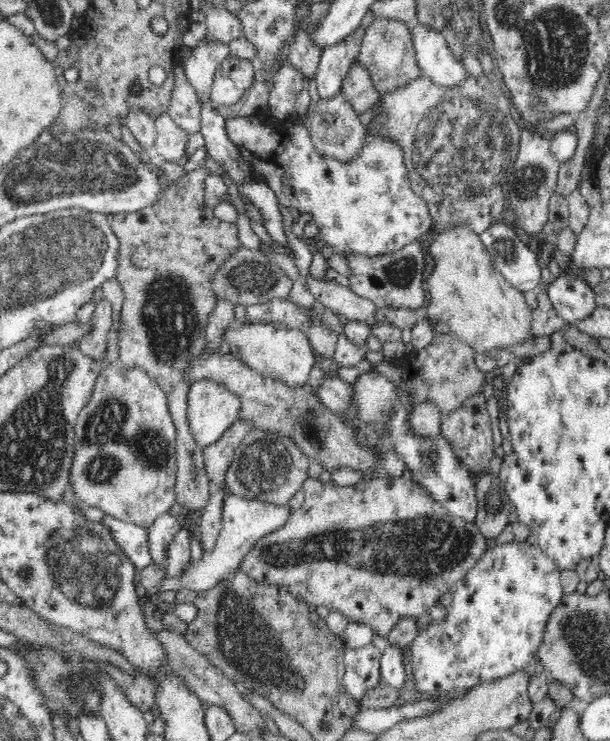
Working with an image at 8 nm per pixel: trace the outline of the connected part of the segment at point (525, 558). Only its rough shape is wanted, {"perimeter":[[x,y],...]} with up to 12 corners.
{"perimeter":[[538,546],[487,550],[410,649],[461,697],[533,663],[563,597]]}

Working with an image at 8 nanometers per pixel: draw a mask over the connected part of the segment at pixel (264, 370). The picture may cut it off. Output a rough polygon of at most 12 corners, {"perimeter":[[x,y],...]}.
{"perimeter":[[234,322],[226,351],[290,387],[316,364],[306,332]]}

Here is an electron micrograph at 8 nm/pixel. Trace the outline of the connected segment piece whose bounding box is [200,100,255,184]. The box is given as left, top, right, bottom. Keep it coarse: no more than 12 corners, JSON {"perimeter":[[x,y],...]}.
{"perimeter":[[210,100],[201,104],[207,152],[234,184],[255,180],[228,139],[226,120]]}

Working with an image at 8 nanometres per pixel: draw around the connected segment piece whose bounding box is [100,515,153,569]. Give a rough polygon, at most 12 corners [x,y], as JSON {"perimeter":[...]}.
{"perimeter":[[106,515],[119,549],[136,568],[153,564],[148,529]]}

